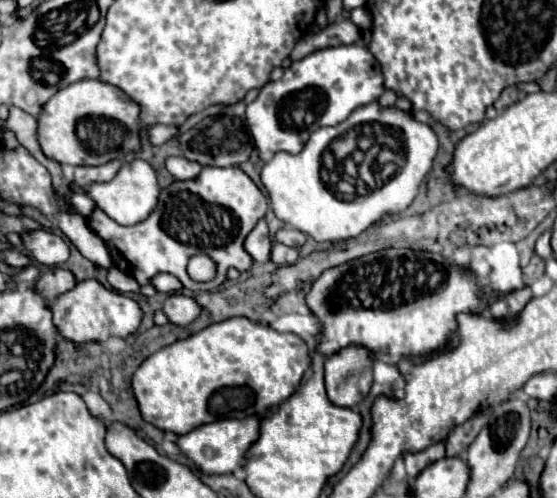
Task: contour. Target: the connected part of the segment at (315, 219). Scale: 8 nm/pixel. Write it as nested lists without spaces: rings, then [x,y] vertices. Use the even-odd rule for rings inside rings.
[[[377,102],[369,104],[369,106],[361,106],[357,108],[345,122],[331,126],[331,128],[319,128],[317,132],[311,134],[311,138],[307,140],[305,148],[299,154],[289,154],[289,152],[277,152],[261,170],[261,182],[271,198],[271,206],[275,216],[291,226],[297,228],[309,236],[313,236],[317,242],[337,242],[337,240],[347,240],[347,238],[355,238],[359,236],[363,230],[367,230],[371,224],[375,224],[381,216],[385,214],[399,214],[403,212],[413,198],[417,196],[417,188],[421,184],[421,180],[425,178],[425,174],[431,170],[431,162],[437,154],[437,136],[433,134],[433,130],[427,124],[421,124],[417,120],[413,120],[407,112],[397,110],[397,108],[381,108]],[[363,126],[371,126],[371,150],[375,152],[373,164],[371,164],[371,172],[375,176],[375,188],[371,188],[369,184],[365,184],[363,180],[355,182],[355,184],[347,184],[341,178],[341,160],[335,160],[333,150],[337,148],[337,144],[343,140],[345,134],[349,134],[349,130],[357,130],[355,136],[359,136],[359,128]]]

